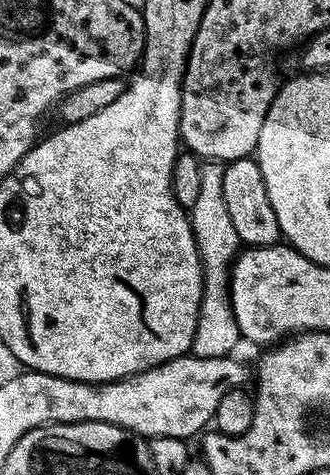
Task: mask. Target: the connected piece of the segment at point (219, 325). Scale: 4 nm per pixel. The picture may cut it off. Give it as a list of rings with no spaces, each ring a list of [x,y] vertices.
[[[203,162],[201,192],[198,202],[190,210],[189,221],[195,243],[199,249],[203,267],[203,297],[199,305],[198,327],[195,329],[191,352],[198,358],[222,358],[229,356],[237,343],[241,342],[237,320],[234,319],[233,307],[229,299],[228,283],[231,277],[231,264],[241,248],[234,223],[226,209],[225,195],[222,194],[224,165],[221,162]]]

